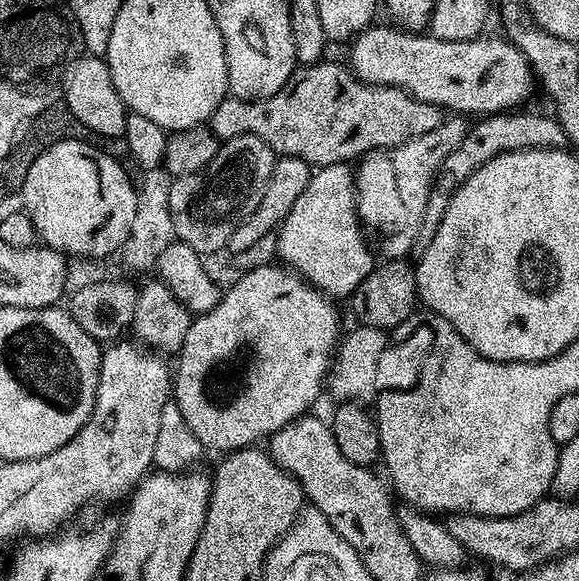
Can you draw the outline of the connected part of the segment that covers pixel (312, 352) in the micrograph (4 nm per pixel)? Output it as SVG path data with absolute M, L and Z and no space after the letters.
M273 263L257 269L249 269L241 277L244 278L237 285L230 286L228 293L226 289L212 310L199 314L193 320L190 331L186 331L186 339L178 354L180 362L174 365L174 400L178 411L182 411L190 431L194 431L194 435L198 435L201 446L208 448L209 445L212 449L224 449L223 451L255 446L271 437L282 427L286 427L294 419L305 416L311 410L308 408L319 399L320 392L325 392L328 374L332 368L332 358L336 355L337 344L342 337L340 313L332 306L335 305L333 298L321 293L315 285L305 281L299 273L292 272L283 264Z

